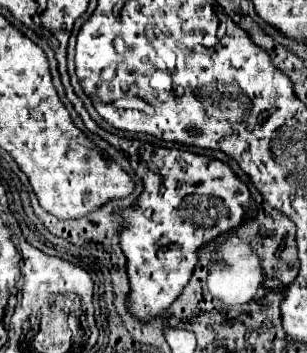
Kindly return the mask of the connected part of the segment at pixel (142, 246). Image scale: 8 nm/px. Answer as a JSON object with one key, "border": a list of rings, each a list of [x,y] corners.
{"border":[[[80,98],[68,100],[74,104],[74,110],[80,114],[90,132],[98,134],[114,148],[132,154],[132,168],[144,180],[138,212],[122,212],[128,226],[120,232],[120,246],[128,260],[128,278],[132,290],[128,296],[128,308],[138,320],[148,322],[180,296],[198,264],[198,250],[242,224],[252,204],[250,190],[222,160],[186,150],[152,146],[142,140],[120,138],[100,128],[90,118]]]}

